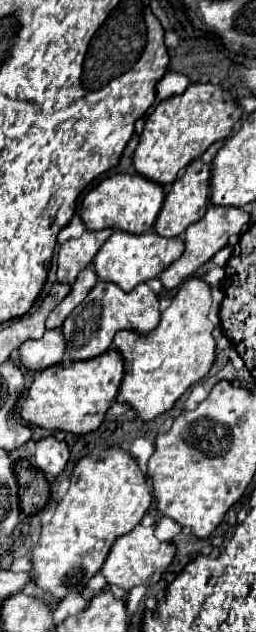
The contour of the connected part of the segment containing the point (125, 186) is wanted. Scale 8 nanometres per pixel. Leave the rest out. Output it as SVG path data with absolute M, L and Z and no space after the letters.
M112 175L100 181L82 201L80 219L88 231L120 229L134 235L142 235L154 227L154 221L164 203L162 185L144 179L142 175Z

